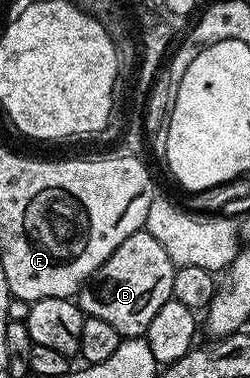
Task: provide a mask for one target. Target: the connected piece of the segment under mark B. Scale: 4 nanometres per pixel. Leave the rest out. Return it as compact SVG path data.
M144 229L133 233L133 237L125 237L125 241L121 241L121 245L117 245L117 249L111 254L109 261L105 261L105 265L101 265L99 274L94 276L89 289L79 292L77 302L83 308L84 316L109 321L109 325L113 325L113 329L117 329L119 336L143 337L146 336L149 321L153 321L157 309L161 309L161 305L165 305L165 301L172 299L173 277L176 270L175 262L169 257L169 253L165 253L165 249L161 249L161 243Z

